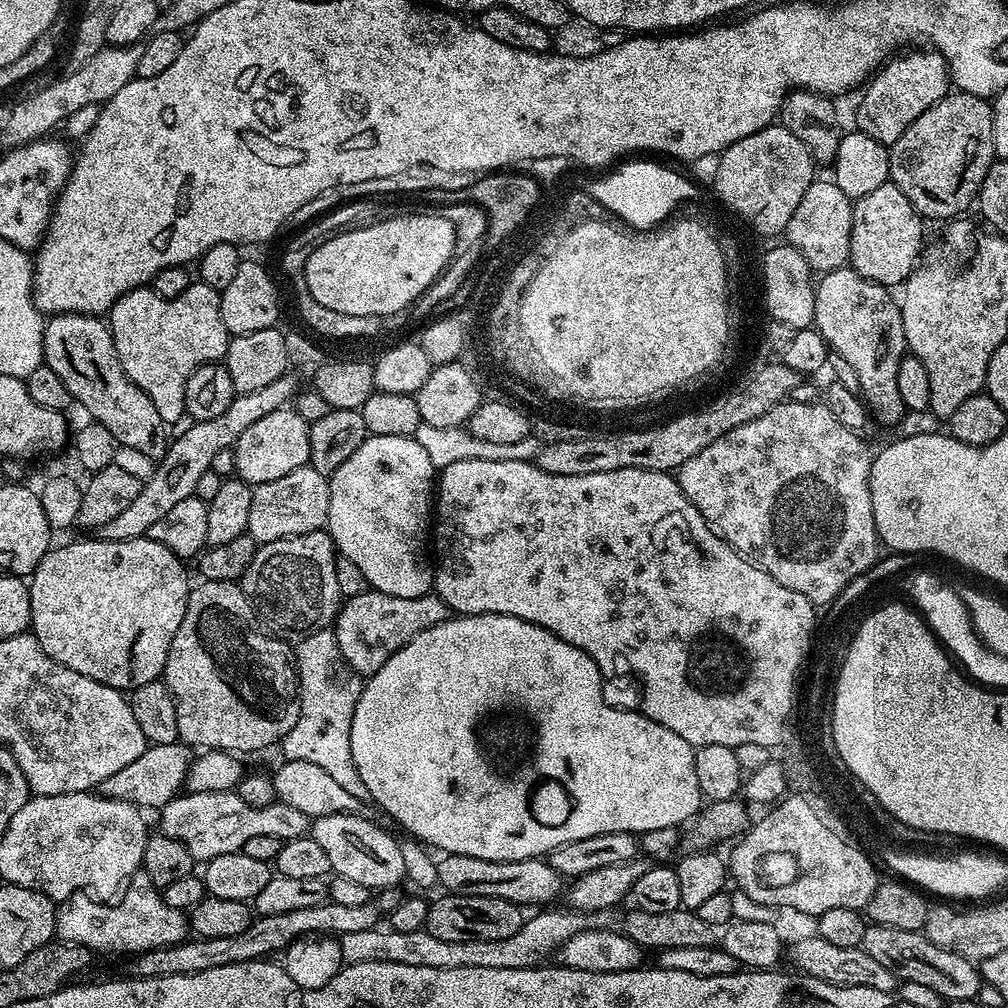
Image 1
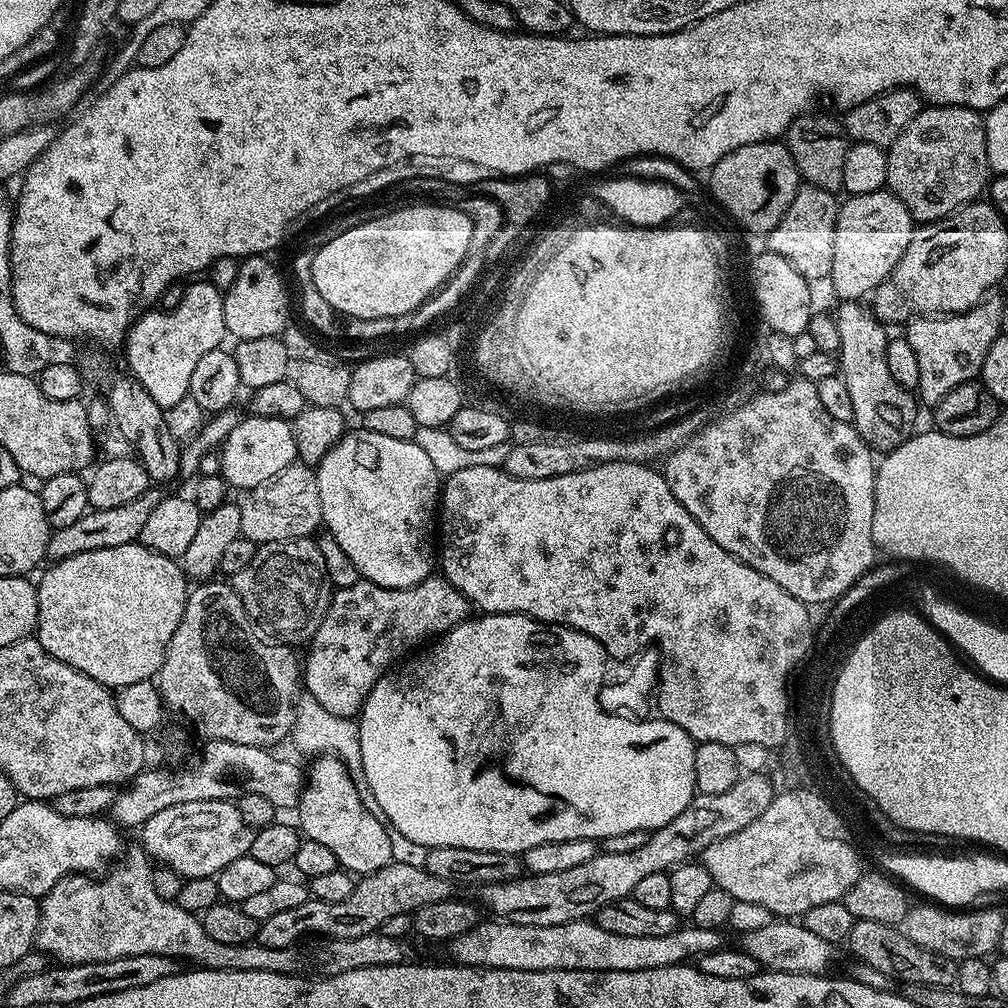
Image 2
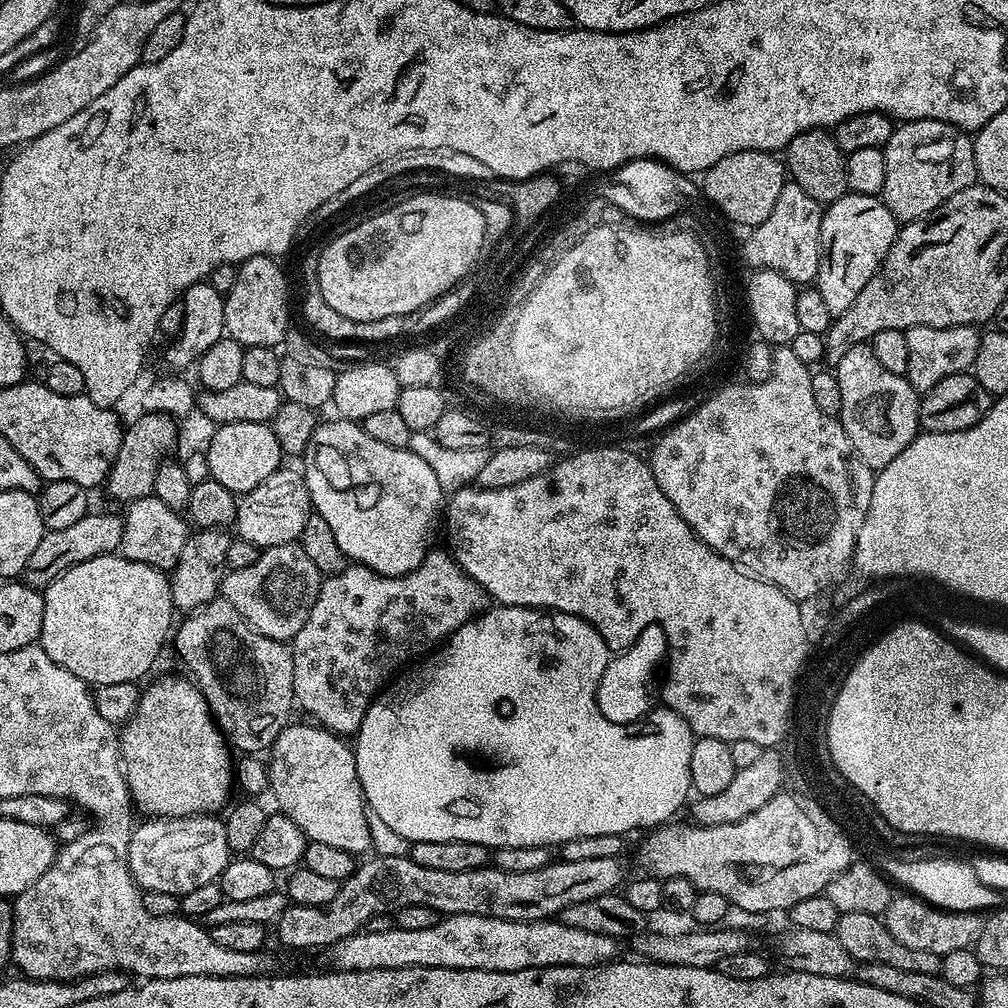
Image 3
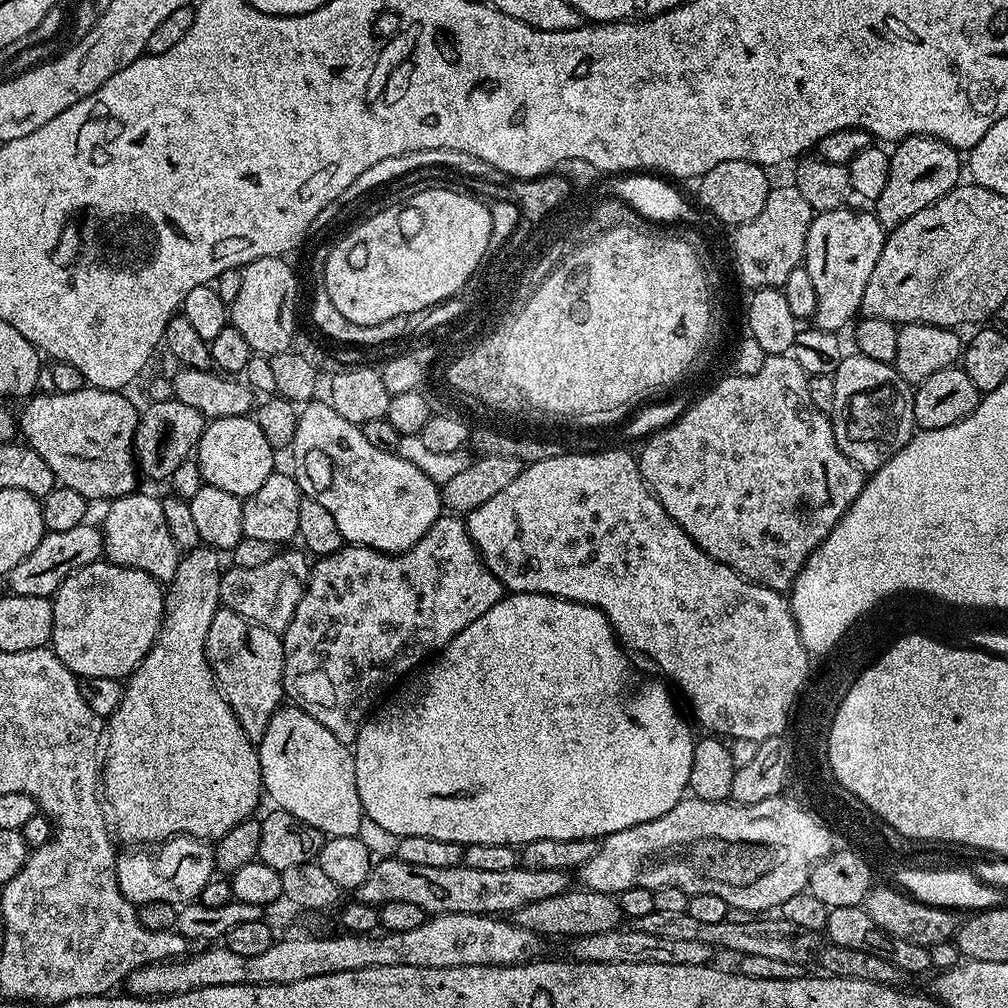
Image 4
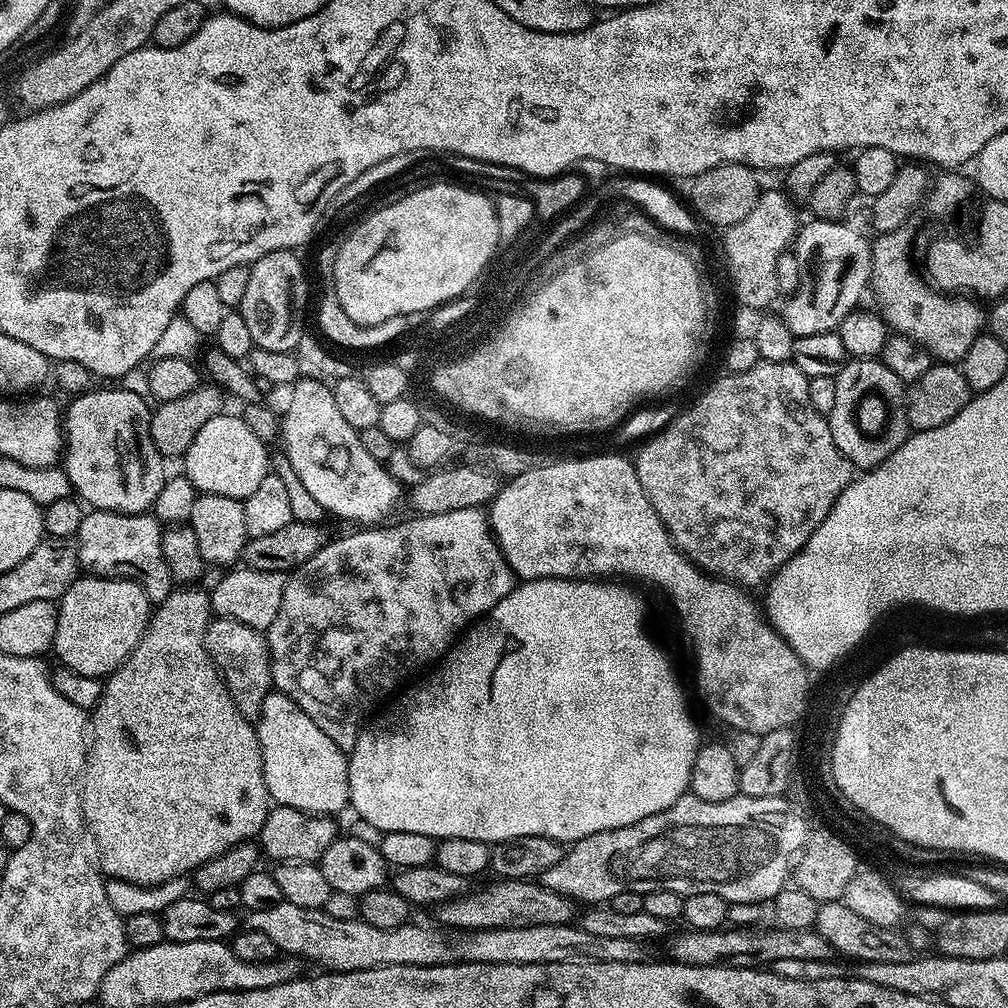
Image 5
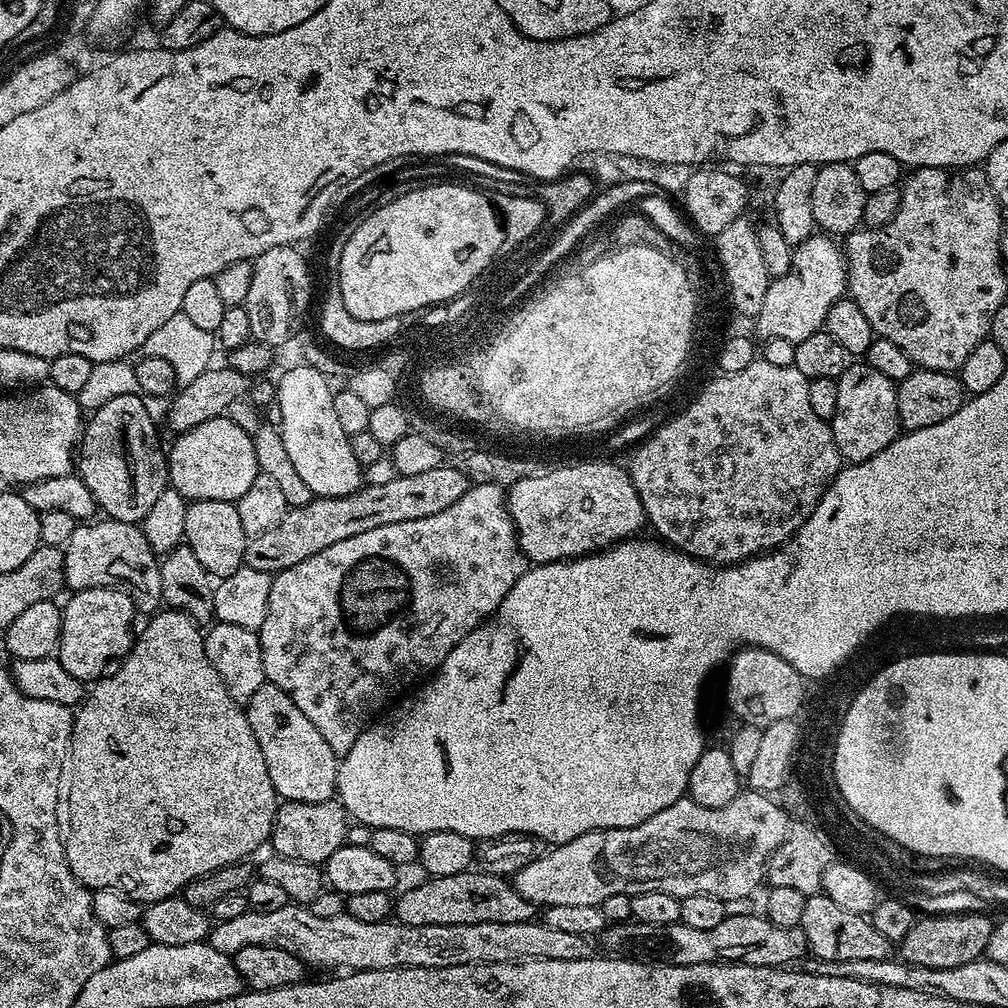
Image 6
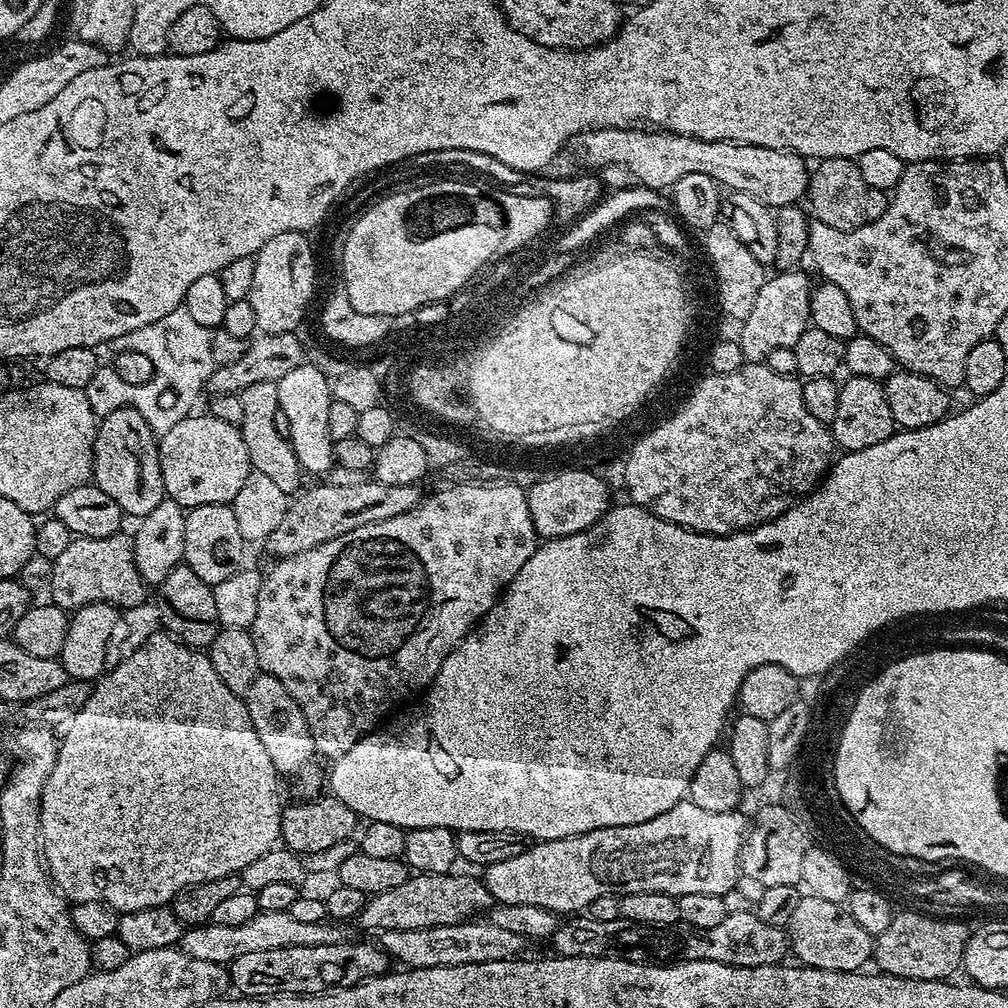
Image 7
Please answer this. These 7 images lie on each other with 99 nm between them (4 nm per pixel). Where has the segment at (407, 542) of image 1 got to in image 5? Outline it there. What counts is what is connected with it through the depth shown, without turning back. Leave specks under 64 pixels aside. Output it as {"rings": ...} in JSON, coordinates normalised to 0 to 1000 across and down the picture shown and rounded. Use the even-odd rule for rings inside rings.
{"rings":[[[299,375],[289,382],[290,394],[286,397],[286,406],[280,409],[281,451],[285,452],[288,462],[292,462],[292,470],[300,474],[300,482],[308,486],[308,491],[314,498],[319,498],[322,509],[338,512],[341,516],[350,516],[353,522],[377,522],[381,516],[397,500],[398,477],[385,469],[378,457],[367,454],[357,438],[354,426],[339,415],[331,399],[328,384],[317,375]]]}

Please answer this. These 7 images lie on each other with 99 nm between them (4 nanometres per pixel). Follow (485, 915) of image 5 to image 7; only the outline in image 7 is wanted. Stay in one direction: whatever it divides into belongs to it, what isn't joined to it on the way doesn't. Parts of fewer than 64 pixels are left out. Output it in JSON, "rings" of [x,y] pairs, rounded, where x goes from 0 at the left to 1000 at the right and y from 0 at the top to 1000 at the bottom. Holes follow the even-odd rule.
{"rings":[[[451,864],[442,867],[415,865],[406,868],[399,879],[366,889],[363,899],[357,904],[355,917],[365,925],[380,927],[391,923],[423,923],[431,919],[458,917],[467,914],[473,907],[483,906],[490,894],[486,883],[482,883],[479,872],[452,868]]]}

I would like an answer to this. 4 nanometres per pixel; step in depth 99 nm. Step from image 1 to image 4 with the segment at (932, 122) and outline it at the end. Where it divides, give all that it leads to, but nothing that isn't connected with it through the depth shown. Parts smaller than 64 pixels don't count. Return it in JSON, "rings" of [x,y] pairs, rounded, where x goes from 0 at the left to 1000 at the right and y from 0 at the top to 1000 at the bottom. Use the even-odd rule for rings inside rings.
{"rings":[[[901,135],[886,147],[889,148],[884,148],[881,157],[883,177],[879,177],[879,185],[867,200],[871,220],[879,228],[895,224],[895,220],[899,220],[899,216],[907,216],[907,212],[911,212],[911,208],[919,208],[919,204],[931,200],[931,196],[938,194],[954,179],[953,152],[931,137]]]}

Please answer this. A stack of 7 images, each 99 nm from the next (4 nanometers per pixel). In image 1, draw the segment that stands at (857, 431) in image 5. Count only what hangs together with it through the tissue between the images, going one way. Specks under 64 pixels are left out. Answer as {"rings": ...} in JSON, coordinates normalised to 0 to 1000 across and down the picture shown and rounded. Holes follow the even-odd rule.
{"rings":[[[843,264],[828,266],[825,270],[816,271],[809,279],[810,295],[808,296],[808,324],[815,331],[824,348],[835,351],[839,359],[851,371],[851,383],[855,396],[863,410],[864,416],[873,421],[889,421],[896,413],[899,406],[895,399],[895,391],[891,391],[891,359],[899,351],[897,328],[895,327],[895,312],[890,295],[884,294],[882,287],[876,282],[868,282],[855,272],[851,272]]]}

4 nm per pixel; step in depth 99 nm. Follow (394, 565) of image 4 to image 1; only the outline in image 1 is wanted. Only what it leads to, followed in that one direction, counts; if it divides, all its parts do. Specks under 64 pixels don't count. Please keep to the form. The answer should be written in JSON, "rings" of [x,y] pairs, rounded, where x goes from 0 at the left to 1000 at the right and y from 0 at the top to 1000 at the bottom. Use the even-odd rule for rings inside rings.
{"rings":[[[366,585],[346,591],[338,598],[331,616],[337,654],[344,662],[346,659],[350,663],[350,668],[358,667],[353,669],[364,673],[374,667],[396,643],[403,641],[407,633],[419,629],[419,625],[427,621],[435,621],[445,611],[446,604],[432,589],[415,593],[391,593],[387,589]]]}

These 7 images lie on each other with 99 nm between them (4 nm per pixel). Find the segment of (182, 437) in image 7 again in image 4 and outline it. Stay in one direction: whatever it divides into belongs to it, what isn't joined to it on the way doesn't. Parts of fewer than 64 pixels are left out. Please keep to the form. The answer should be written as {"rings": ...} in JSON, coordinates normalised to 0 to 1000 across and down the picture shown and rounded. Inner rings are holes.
{"rings":[[[249,412],[205,418],[192,449],[203,480],[216,482],[216,486],[228,486],[228,490],[239,494],[252,490],[252,486],[256,486],[256,482],[270,472],[275,463],[274,452],[275,449],[268,438],[264,438],[260,426]]]}

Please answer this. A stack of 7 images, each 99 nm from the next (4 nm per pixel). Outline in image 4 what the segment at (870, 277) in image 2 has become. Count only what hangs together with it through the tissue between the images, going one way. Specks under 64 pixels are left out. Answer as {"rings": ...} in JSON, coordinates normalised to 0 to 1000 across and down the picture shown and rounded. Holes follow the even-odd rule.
{"rings":[[[838,204],[831,208],[807,213],[806,223],[800,232],[800,248],[796,265],[804,272],[812,295],[808,314],[809,324],[831,329],[835,325],[842,324],[850,316],[855,292],[859,292],[859,280],[863,280],[863,272],[867,272],[867,260],[871,260],[871,252],[875,252],[878,233],[879,227],[871,220],[868,209],[865,208],[848,210],[845,204]]]}

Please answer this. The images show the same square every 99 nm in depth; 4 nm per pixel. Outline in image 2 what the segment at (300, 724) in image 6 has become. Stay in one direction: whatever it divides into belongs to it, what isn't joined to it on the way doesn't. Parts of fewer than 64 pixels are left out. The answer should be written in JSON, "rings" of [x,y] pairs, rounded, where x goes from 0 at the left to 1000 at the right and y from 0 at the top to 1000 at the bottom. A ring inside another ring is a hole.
{"rings":[[[315,750],[309,755],[310,759],[304,762],[304,777],[302,785],[298,788],[296,807],[298,806],[298,817],[296,821],[305,832],[312,835],[319,835],[319,839],[324,839],[331,847],[334,858],[342,865],[350,867],[364,867],[374,865],[390,856],[387,841],[387,831],[385,821],[371,808],[363,804],[360,792],[357,791],[357,782],[352,778],[350,767],[345,765],[344,760],[333,750]]]}

